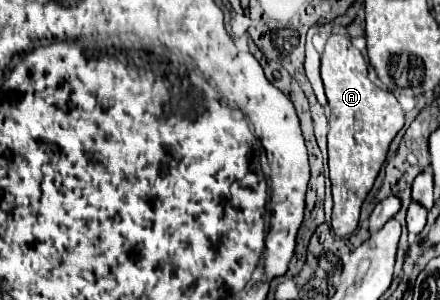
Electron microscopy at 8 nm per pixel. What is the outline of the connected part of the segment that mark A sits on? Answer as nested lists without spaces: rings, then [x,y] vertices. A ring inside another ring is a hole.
[[[334,33],[326,41],[322,53],[322,81],[330,108],[328,165],[334,197],[332,231],[340,237],[348,237],[358,225],[362,201],[380,173],[392,139],[404,127],[404,111],[390,91],[376,87],[368,79],[368,65],[362,53],[344,33]]]

